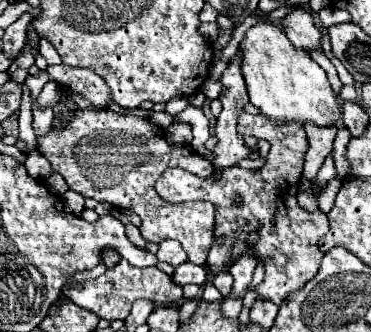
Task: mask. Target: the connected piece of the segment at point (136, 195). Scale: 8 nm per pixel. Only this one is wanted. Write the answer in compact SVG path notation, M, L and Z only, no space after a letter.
M86 108L76 110L66 126L50 126L46 136L38 136L38 150L50 160L54 172L66 178L70 190L84 198L136 212L142 218L140 232L146 240L160 242L164 238L174 238L182 244L190 262L204 266L214 240L214 205L201 200L170 204L154 190L154 182L168 168L180 166L196 176L210 176L214 172L214 166L198 156L192 146L170 144L164 130L148 118Z

